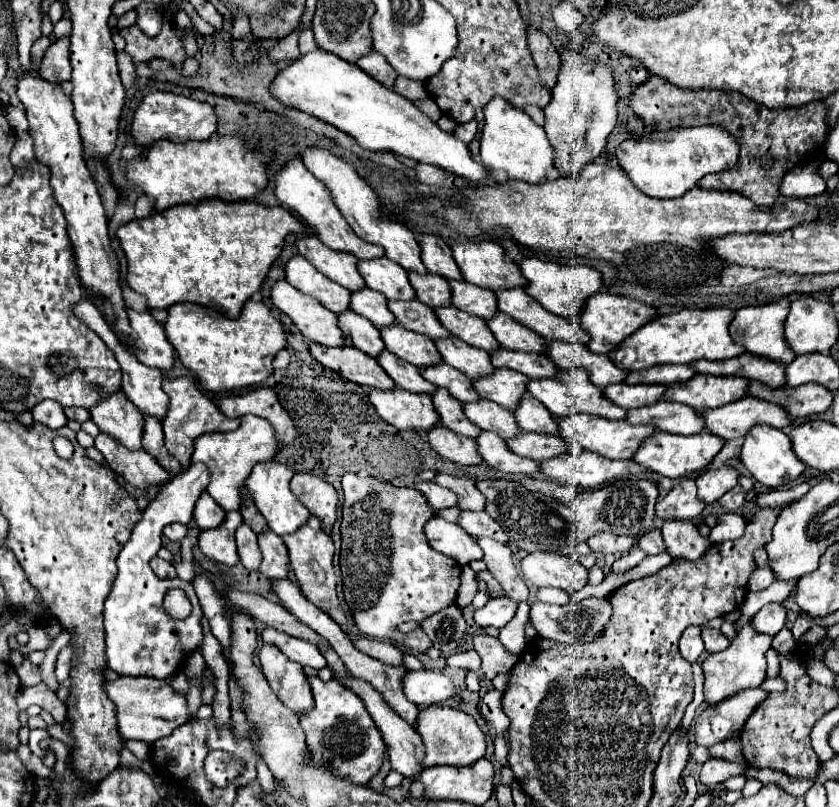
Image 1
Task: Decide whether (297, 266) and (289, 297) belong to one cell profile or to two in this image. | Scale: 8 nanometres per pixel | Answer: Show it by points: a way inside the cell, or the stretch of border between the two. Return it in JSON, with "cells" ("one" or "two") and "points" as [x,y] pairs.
{"cells":"two","points":[[285,280],[298,289],[298,291],[311,295],[322,303],[326,309],[338,315]]}

